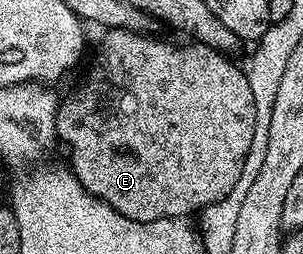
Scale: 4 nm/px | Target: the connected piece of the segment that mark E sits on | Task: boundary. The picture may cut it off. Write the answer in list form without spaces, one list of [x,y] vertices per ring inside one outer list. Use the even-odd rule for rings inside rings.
[[[112,28],[105,33],[102,45],[98,48],[98,57],[86,76],[86,81],[58,105],[56,113],[56,132],[64,143],[70,144],[70,160],[72,171],[79,182],[93,196],[100,198],[108,206],[112,206],[120,214],[132,218],[136,222],[152,222],[161,216],[176,216],[190,218],[201,213],[202,209],[227,198],[232,188],[240,179],[244,162],[251,149],[256,125],[256,104],[252,98],[247,73],[216,49],[193,46],[194,48],[176,48],[172,44],[164,44],[160,40],[149,40],[146,34],[129,32],[123,28]]]

